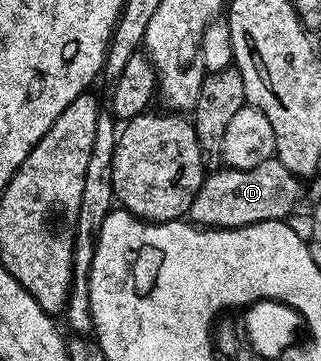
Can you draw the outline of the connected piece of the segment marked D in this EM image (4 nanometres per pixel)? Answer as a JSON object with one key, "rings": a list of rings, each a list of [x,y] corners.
{"rings":[[[270,157],[264,163],[256,163],[251,169],[222,167],[219,173],[211,172],[203,180],[198,194],[190,204],[189,220],[198,227],[216,229],[239,229],[261,221],[285,221],[295,212],[298,196],[302,193],[303,182],[278,161]]]}

